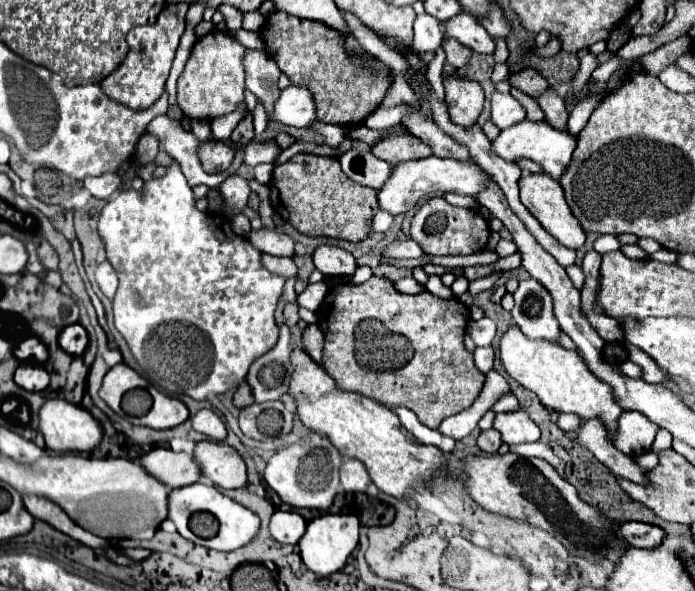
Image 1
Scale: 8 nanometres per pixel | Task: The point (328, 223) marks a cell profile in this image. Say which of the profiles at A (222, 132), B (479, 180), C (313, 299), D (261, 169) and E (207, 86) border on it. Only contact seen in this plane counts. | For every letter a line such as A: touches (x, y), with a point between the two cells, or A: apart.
A: apart
B: touches (377, 200)
C: apart
D: touches (272, 175)
E: apart

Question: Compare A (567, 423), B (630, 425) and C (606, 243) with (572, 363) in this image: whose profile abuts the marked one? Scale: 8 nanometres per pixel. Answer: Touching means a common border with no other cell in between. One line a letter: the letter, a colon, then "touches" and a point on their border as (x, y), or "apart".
A: touches (574, 413)
B: touches (616, 424)
C: apart

